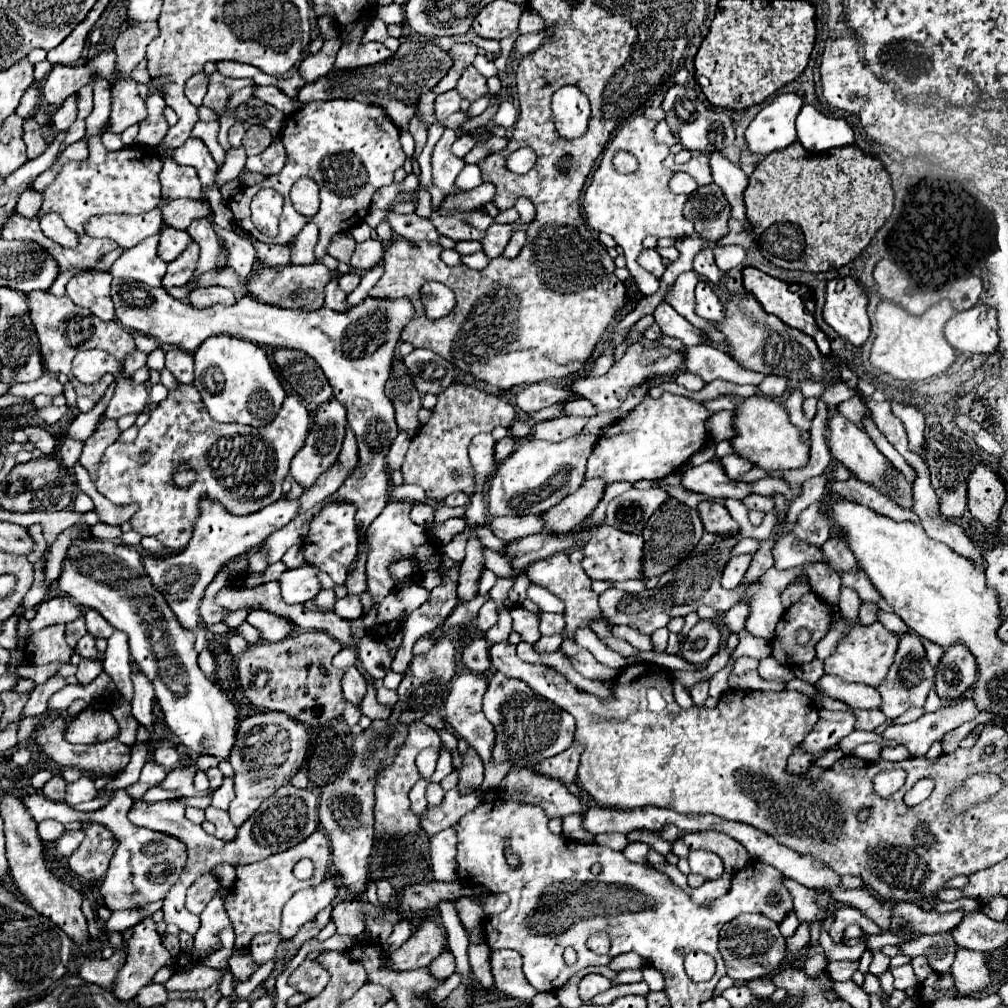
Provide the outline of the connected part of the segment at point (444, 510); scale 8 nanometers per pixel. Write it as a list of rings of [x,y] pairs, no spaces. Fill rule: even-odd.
[[[440,504],[440,506],[436,508],[436,520],[444,522],[444,520],[448,520],[448,518],[452,518],[452,516],[464,516],[464,512],[466,512],[466,506],[462,506],[462,508],[450,508],[450,506]]]

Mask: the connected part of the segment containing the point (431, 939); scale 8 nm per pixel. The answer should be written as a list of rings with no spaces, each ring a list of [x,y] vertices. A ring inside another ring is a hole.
[[[430,918],[424,920],[418,932],[386,960],[386,968],[402,972],[402,970],[418,970],[426,968],[440,952],[444,950],[444,934],[440,924]]]

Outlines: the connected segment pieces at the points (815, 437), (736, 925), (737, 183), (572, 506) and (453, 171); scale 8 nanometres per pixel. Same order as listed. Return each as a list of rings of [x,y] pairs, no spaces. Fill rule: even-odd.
[[[820,398],[817,404],[816,416],[812,420],[812,432],[810,432],[810,458],[808,466],[802,468],[802,470],[792,470],[792,472],[786,472],[782,474],[782,478],[786,478],[788,482],[804,482],[804,480],[810,480],[812,476],[820,476],[824,474],[830,464],[832,464],[832,454],[830,454],[830,448],[826,444],[826,430],[825,425],[828,418],[828,409],[824,400]]]
[[[740,914],[738,918],[734,918],[734,922],[728,922],[722,928],[720,952],[724,956],[728,976],[736,982],[750,982],[774,974],[786,954],[786,942],[776,922],[770,922],[762,914]]]
[[[712,152],[710,156],[710,166],[712,166],[712,176],[714,176],[714,184],[718,184],[722,188],[722,192],[726,194],[730,206],[732,206],[732,216],[738,218],[744,228],[748,228],[748,220],[746,220],[746,210],[744,210],[744,200],[742,194],[748,186],[748,176],[742,172],[740,166],[732,164],[722,152]]]
[[[602,478],[584,480],[584,484],[576,494],[566,496],[560,504],[544,512],[546,530],[562,530],[562,532],[574,530],[582,520],[586,520],[594,512],[594,508],[604,496],[606,486],[608,484]]]
[[[446,128],[442,138],[438,140],[438,144],[434,146],[434,152],[432,152],[432,182],[444,194],[454,194],[456,192],[454,180],[460,174],[460,170],[464,168],[464,160],[454,156],[452,150],[450,150],[454,140],[456,140],[456,132]]]

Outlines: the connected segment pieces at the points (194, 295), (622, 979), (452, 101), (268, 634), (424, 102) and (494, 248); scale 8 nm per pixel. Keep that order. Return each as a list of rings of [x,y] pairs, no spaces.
[[[208,286],[208,288],[196,288],[196,290],[192,290],[188,300],[196,308],[208,308],[208,306],[214,306],[214,304],[234,304],[238,298],[228,288]]]
[[[622,970],[618,976],[612,980],[614,986],[618,984],[630,984],[630,982],[640,982],[642,980],[642,970]]]
[[[450,90],[442,96],[436,98],[436,118],[438,120],[446,120],[450,114],[460,110],[460,94],[456,90]]]
[[[252,610],[248,614],[246,622],[252,624],[260,632],[260,638],[266,640],[266,642],[284,640],[292,632],[292,626],[294,626],[292,620],[280,618],[272,612],[266,612],[266,610]]]
[[[426,92],[418,102],[418,116],[422,116],[422,122],[426,122],[426,126],[434,124],[434,98],[434,92]]]
[[[492,224],[490,230],[486,230],[486,236],[482,238],[482,250],[488,258],[502,256],[508,240],[512,236],[510,224]]]

